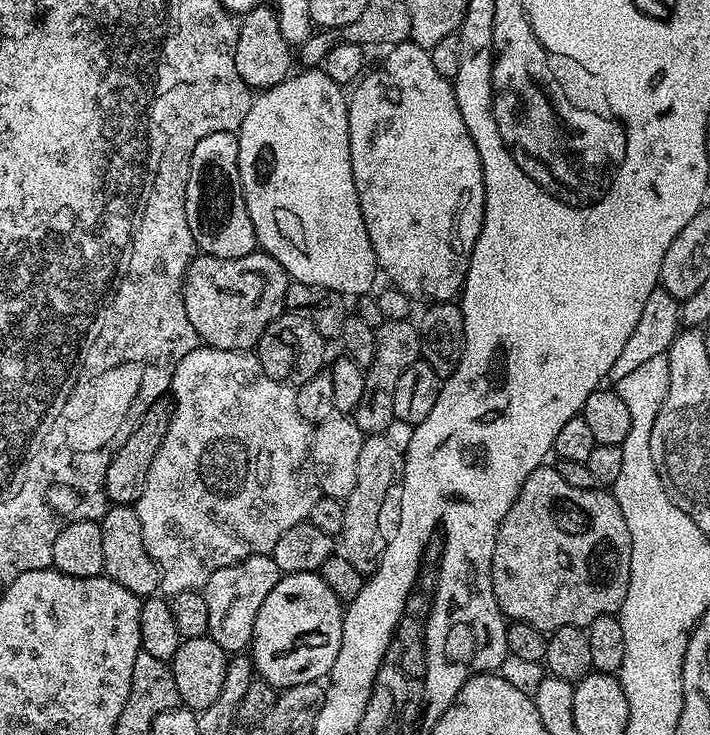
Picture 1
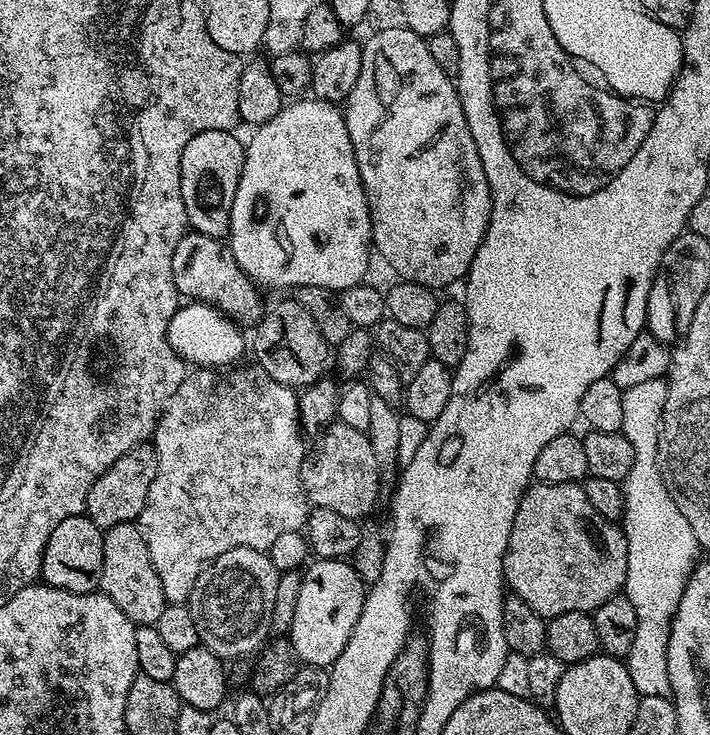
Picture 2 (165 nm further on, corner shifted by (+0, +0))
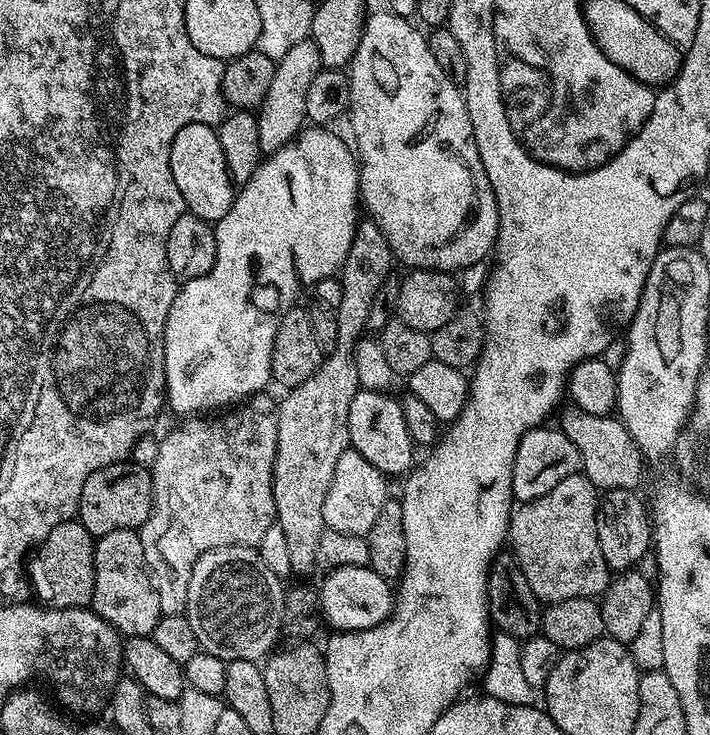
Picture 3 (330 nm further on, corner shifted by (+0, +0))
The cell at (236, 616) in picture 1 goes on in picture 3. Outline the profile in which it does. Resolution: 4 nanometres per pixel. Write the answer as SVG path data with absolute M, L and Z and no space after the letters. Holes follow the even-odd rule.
M235 544L234 546L226 546L225 548L215 548L206 554L202 554L202 558L198 558L198 562L194 562L194 570L190 574L190 586L186 594L186 615L190 622L190 627L194 629L194 634L198 637L201 649L210 654L214 654L218 658L222 658L225 662L230 660L255 660L263 661L277 647L278 641L281 639L281 622L283 612L283 602L285 595L285 585L281 577L274 574L274 570L270 570L270 566L266 566L266 562L262 562L259 551L255 547L246 544Z

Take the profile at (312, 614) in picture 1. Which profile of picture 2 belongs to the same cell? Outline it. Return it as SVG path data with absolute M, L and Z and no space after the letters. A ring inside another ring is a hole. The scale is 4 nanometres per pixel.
M313 559L302 572L302 590L294 606L290 641L298 661L313 668L327 669L342 654L362 614L366 583L347 559Z

